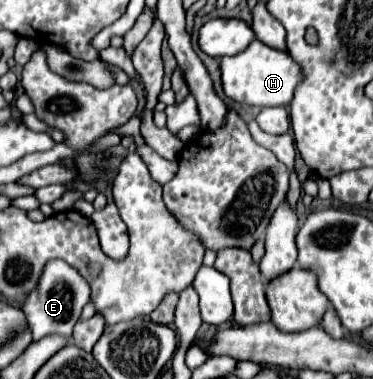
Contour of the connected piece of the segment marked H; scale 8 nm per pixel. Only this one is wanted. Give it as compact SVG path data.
M254 40L244 52L220 60L224 92L230 100L252 106L290 106L296 86L302 82L302 66L286 50L276 50Z

